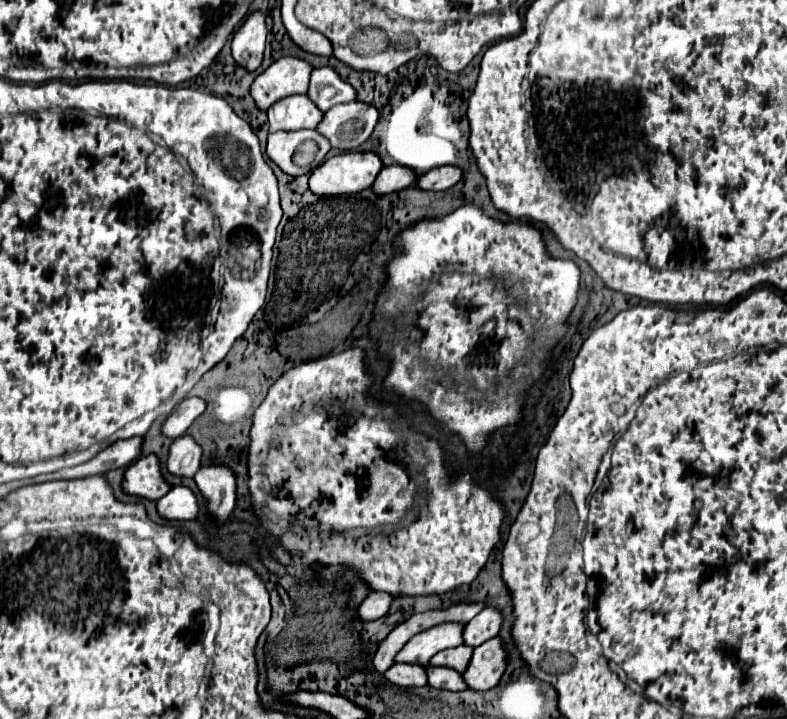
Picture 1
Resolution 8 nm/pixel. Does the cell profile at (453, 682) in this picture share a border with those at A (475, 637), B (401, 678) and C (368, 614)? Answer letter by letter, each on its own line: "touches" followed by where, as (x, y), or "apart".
A: apart
B: touches (426, 676)
C: apart

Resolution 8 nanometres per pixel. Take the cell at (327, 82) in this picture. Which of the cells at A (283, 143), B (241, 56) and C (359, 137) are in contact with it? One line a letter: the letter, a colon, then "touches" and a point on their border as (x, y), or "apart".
A: apart
B: apart
C: touches (339, 103)

